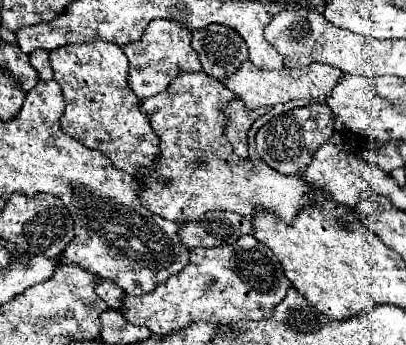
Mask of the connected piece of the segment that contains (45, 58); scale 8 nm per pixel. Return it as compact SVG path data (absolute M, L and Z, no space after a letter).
M33 50L29 54L29 58L31 58L33 68L39 72L41 80L53 78L53 70L51 70L51 64L49 64L49 52L47 50Z

